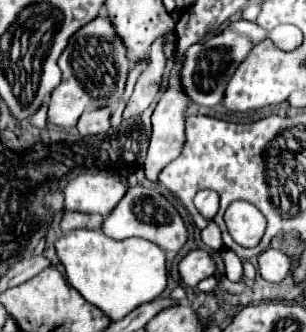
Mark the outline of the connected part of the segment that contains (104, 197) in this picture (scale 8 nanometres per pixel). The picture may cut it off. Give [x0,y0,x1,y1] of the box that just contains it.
[63,174,125,216]

